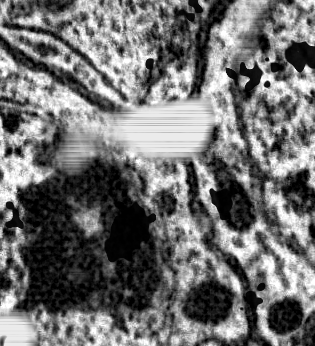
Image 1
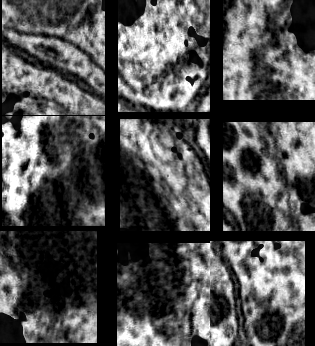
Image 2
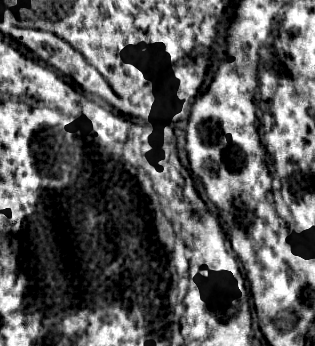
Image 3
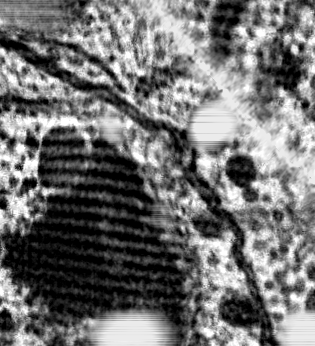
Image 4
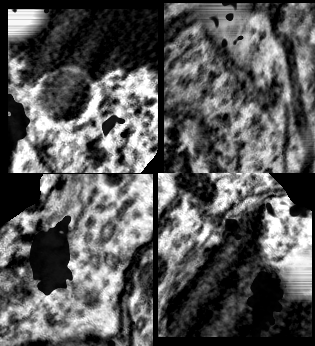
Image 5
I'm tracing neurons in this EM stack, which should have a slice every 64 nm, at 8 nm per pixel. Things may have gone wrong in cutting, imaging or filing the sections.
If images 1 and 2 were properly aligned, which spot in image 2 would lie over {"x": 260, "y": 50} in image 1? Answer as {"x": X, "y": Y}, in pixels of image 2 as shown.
{"x": 269, "y": 39}

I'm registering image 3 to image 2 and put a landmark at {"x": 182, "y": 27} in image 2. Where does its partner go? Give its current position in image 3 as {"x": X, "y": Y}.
{"x": 172, "y": 29}

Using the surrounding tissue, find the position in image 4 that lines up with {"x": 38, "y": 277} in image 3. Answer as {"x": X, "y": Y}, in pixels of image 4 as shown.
{"x": 45, "y": 281}

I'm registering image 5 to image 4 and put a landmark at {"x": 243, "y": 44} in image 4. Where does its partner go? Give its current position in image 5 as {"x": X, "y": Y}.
{"x": 174, "y": 18}

